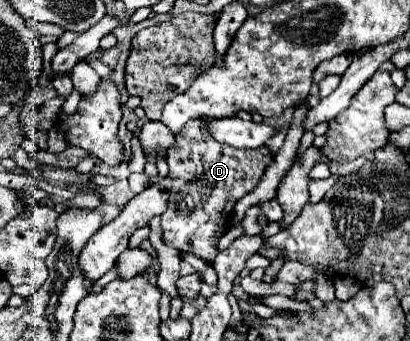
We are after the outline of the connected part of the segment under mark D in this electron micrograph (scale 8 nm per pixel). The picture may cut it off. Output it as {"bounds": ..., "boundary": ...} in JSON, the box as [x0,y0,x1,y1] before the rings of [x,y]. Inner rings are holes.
{"bounds":[161,117,273,263],"boundary":[[[215,117],[187,121],[177,133],[177,145],[167,149],[169,177],[173,183],[167,189],[167,211],[161,215],[163,241],[183,253],[203,259],[205,263],[211,263],[217,255],[217,241],[229,229],[235,203],[255,189],[265,167],[273,161],[267,147],[245,151],[217,143],[209,133],[209,121],[213,119]]]}

